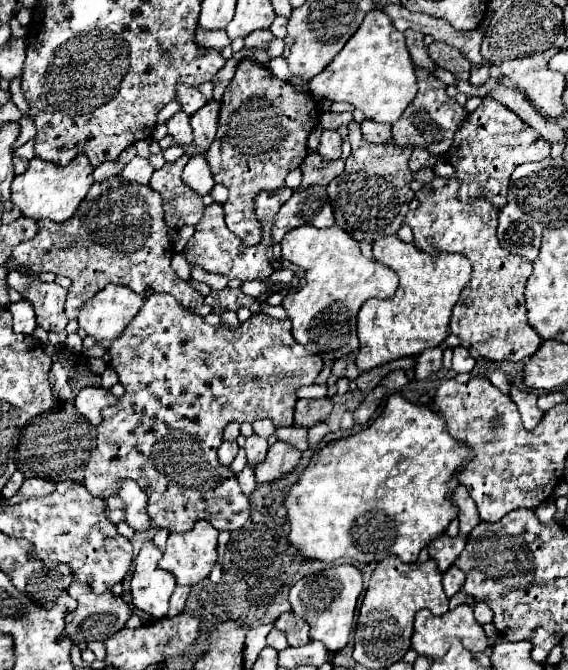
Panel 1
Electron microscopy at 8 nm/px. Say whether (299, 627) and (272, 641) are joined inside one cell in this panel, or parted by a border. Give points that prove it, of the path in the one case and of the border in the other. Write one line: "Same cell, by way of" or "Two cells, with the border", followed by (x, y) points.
Two cells, with the border (275, 628), (277, 628), (279, 631), (282, 631), (286, 635), (287, 641), (289, 642), (289, 646)

